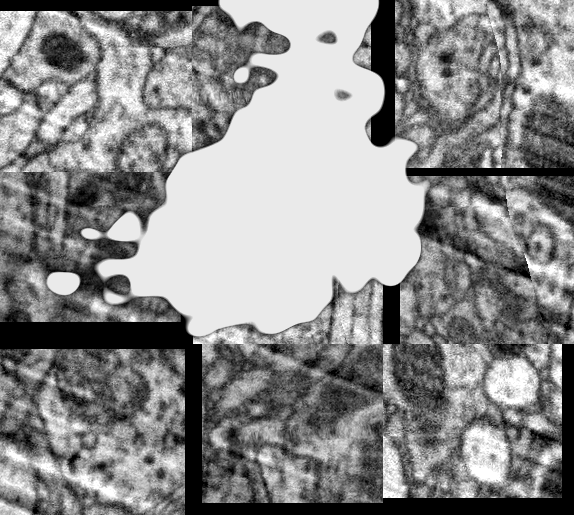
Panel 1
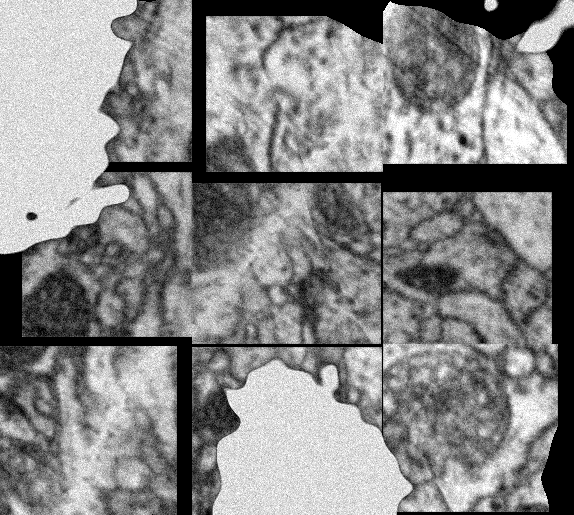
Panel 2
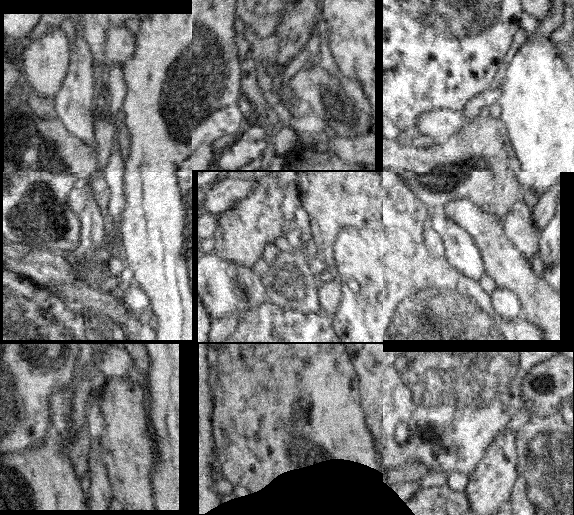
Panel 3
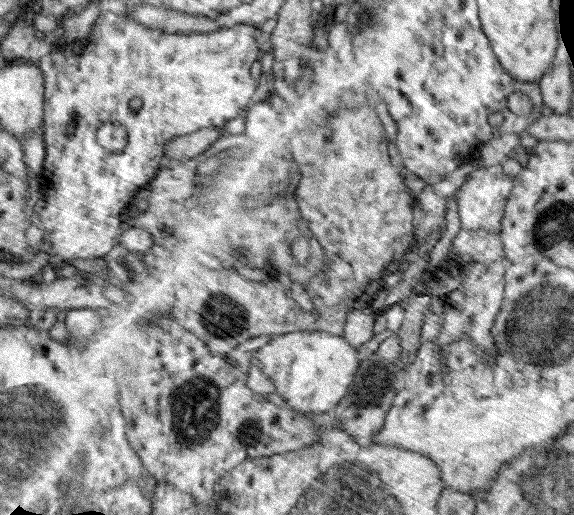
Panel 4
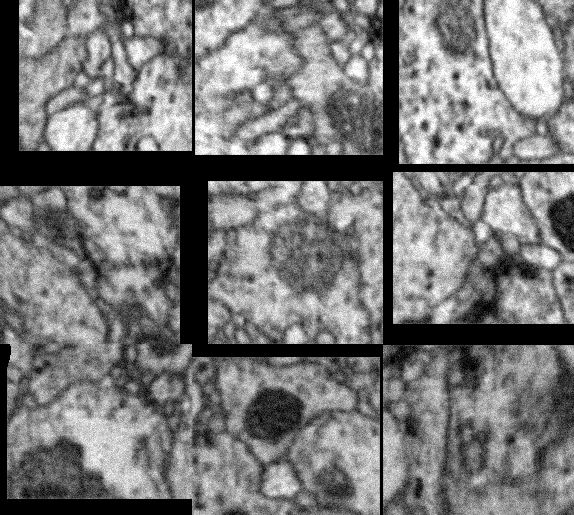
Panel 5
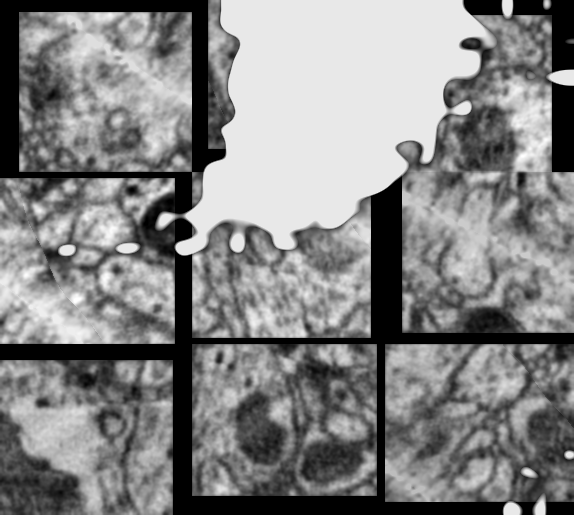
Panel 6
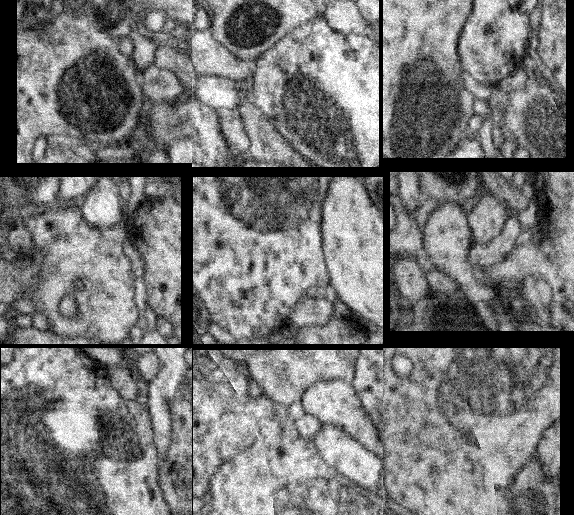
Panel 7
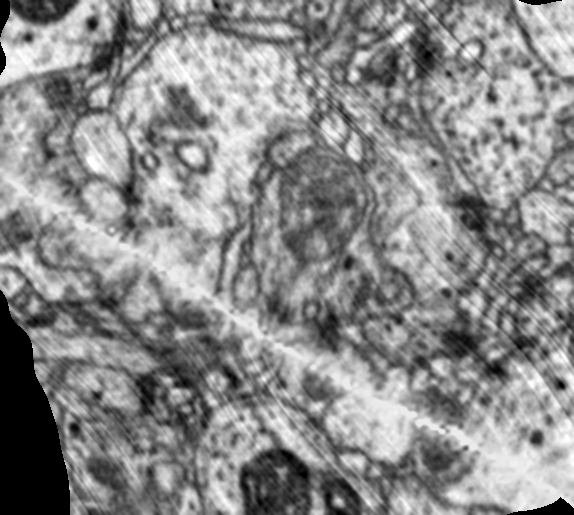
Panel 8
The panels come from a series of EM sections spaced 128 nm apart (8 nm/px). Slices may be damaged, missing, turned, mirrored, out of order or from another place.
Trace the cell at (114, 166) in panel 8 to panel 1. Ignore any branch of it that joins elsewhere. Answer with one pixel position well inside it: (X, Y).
(510, 383)

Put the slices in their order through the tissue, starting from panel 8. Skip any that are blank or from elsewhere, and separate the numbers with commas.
8, 4, 5, 6, 7, 2, 3, 1

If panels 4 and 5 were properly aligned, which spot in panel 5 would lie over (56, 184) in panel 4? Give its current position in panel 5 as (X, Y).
(93, 254)

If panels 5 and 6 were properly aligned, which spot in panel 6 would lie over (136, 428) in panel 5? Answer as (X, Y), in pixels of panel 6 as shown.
(86, 416)

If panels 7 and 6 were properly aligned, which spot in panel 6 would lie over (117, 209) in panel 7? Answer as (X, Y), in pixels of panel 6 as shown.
(149, 34)

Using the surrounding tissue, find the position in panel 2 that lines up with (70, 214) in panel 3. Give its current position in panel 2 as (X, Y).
(90, 316)

